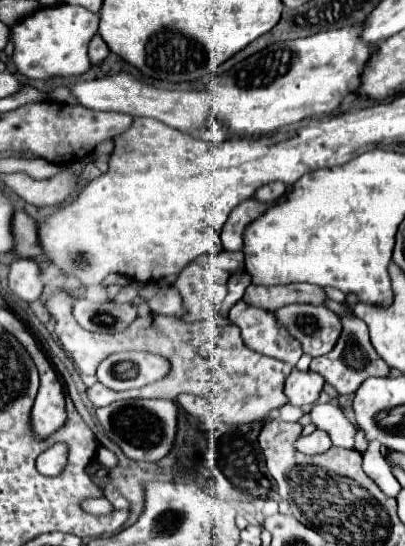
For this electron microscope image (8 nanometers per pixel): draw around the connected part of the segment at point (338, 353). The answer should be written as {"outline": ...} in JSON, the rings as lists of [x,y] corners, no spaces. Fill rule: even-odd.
{"outline":[[[347,294],[347,300],[343,302],[343,306],[349,310],[347,316],[341,316],[341,336],[335,344],[335,348],[325,354],[325,356],[317,356],[311,362],[311,370],[317,370],[327,384],[331,384],[339,394],[353,394],[367,378],[371,376],[389,376],[389,366],[379,358],[379,354],[375,352],[375,348],[369,342],[369,334],[367,334],[367,324],[357,318],[355,314],[351,314],[351,308],[357,304],[357,296],[355,294]]]}

